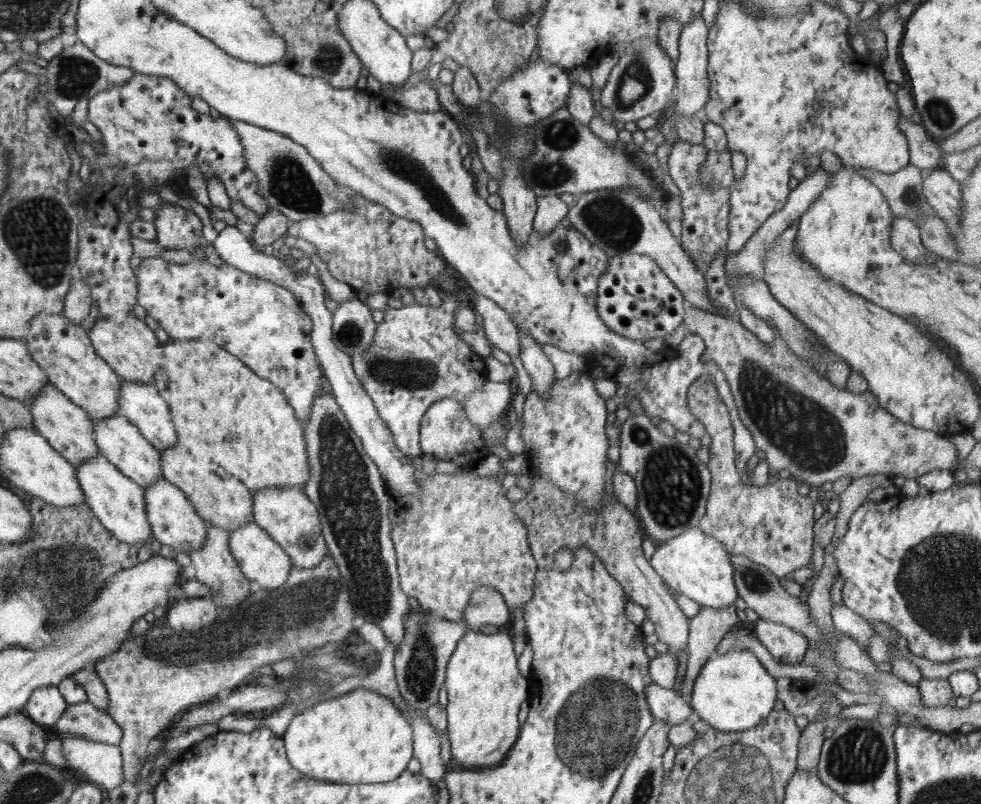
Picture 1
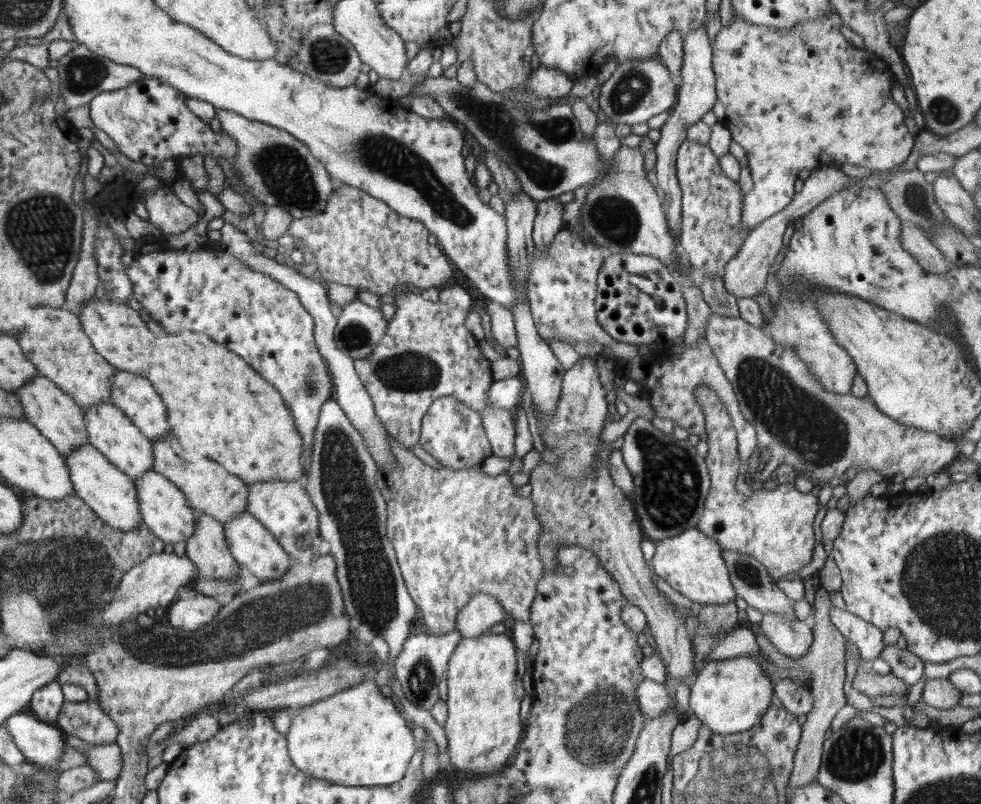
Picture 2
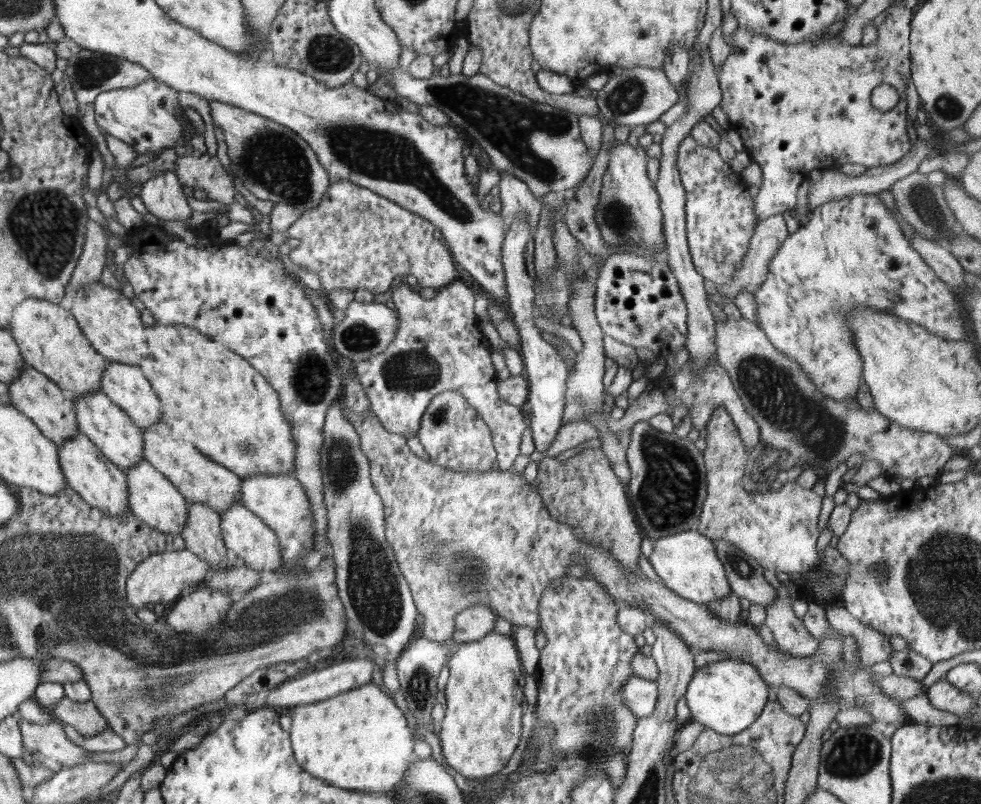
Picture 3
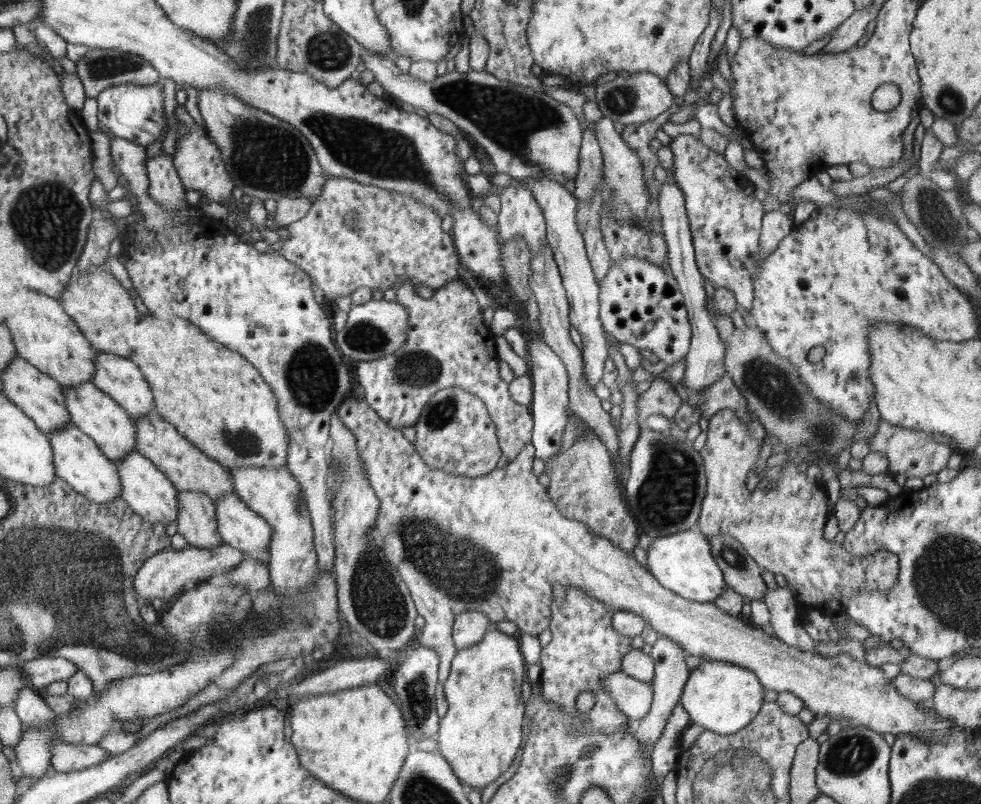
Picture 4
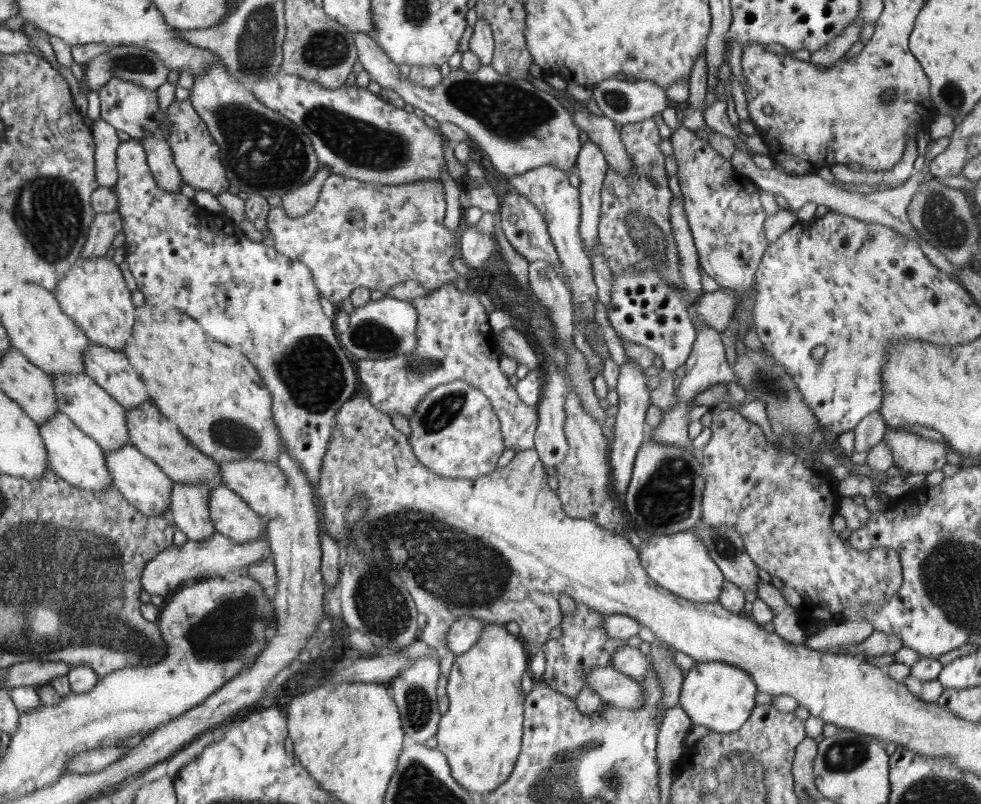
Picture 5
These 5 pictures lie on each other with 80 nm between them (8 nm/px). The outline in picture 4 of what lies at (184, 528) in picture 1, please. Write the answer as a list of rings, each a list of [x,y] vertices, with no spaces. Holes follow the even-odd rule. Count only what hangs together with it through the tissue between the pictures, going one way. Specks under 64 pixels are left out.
[[[134,450],[120,459],[117,467],[117,475],[121,477],[121,496],[129,504],[130,510],[152,524],[166,527],[171,522],[178,522],[178,488],[149,457]]]

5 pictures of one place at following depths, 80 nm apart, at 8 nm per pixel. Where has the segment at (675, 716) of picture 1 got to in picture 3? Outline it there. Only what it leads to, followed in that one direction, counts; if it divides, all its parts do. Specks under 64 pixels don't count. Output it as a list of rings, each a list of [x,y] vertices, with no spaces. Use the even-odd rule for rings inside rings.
[[[632,675],[622,687],[622,698],[625,706],[638,719],[650,716],[657,703],[657,684],[651,680]]]

